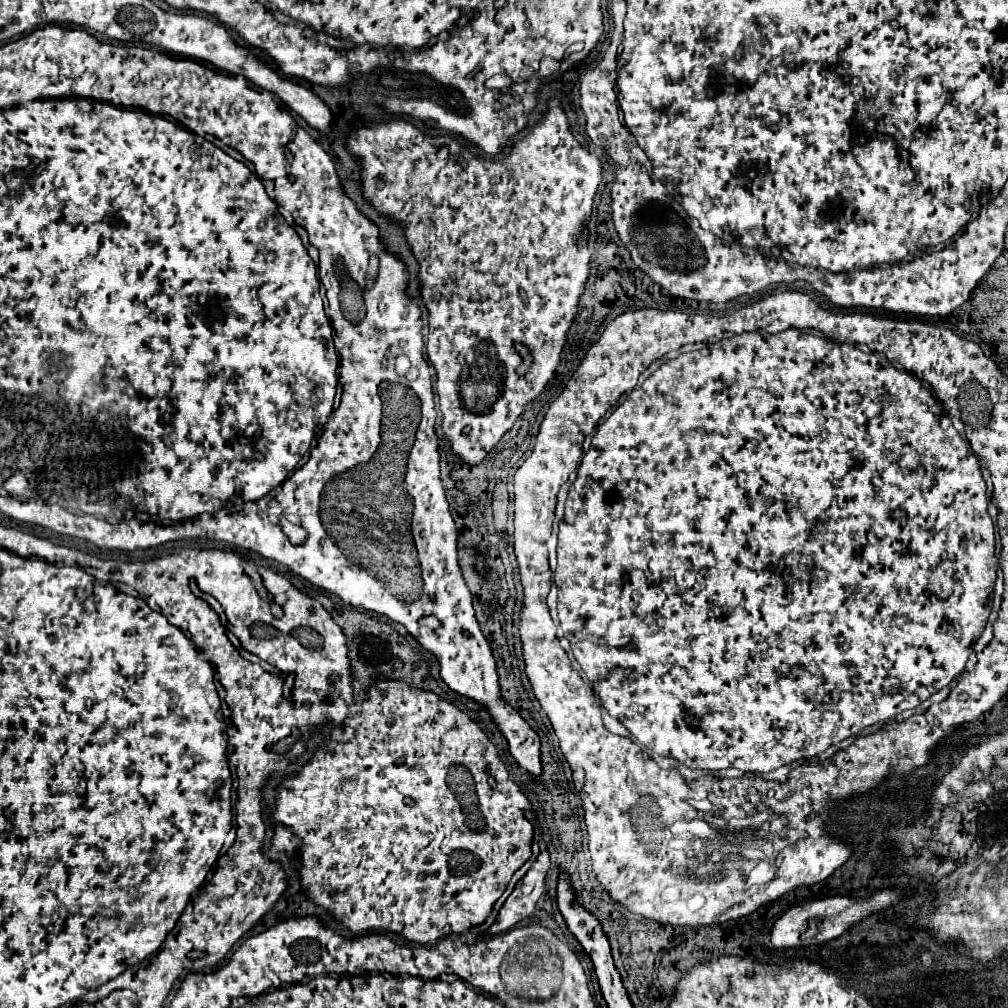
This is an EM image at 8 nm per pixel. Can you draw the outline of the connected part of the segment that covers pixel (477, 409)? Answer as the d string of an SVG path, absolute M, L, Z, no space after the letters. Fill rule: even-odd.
M550 101L550 111L546 113L546 117L542 117L542 121L522 139L516 141L512 147L512 153L504 159L504 161L494 161L494 165L490 165L490 169L486 169L486 173L482 173L482 177L478 177L478 185L474 185L474 189L462 189L462 171L456 175L450 173L450 169L454 169L454 161L448 157L442 157L436 151L430 151L430 141L426 141L426 135L422 135L420 131L414 131L414 125L404 121L404 119L390 119L382 125L370 125L370 127L358 127L354 129L354 133L348 139L348 149L350 153L358 155L362 159L362 193L366 195L366 199L384 215L392 215L394 219L398 219L404 227L406 227L406 237L410 243L410 249L414 253L414 257L420 263L420 281L422 281L422 297L424 303L428 307L428 325L430 325L430 333L428 333L428 357L436 369L438 381L436 381L436 391L440 397L440 409L444 413L444 421L442 421L442 429L446 433L446 437L452 443L454 453L458 453L468 465L476 465L480 463L486 453L500 441L500 437L512 427L512 423L516 421L516 417L522 413L524 405L532 399L536 399L542 389L546 387L546 383L550 381L550 377L554 375L554 369L560 361L560 351L564 347L566 341L566 331L576 315L576 305L578 305L578 297L584 291L584 283L586 277L590 273L591 253L587 246L589 231L587 223L590 221L590 213L592 213L592 199L596 195L596 189L602 181L602 165L598 161L598 157L594 157L592 153L588 153L570 133L568 129L568 121L566 115L560 107L558 101ZM382 175L384 179L384 187L380 189L376 185L376 179ZM514 345L524 345L528 349L528 353L532 355L532 365L528 367L528 371L524 375L518 375L516 367L520 365L520 355L516 359L516 365L512 361L514 357Z

